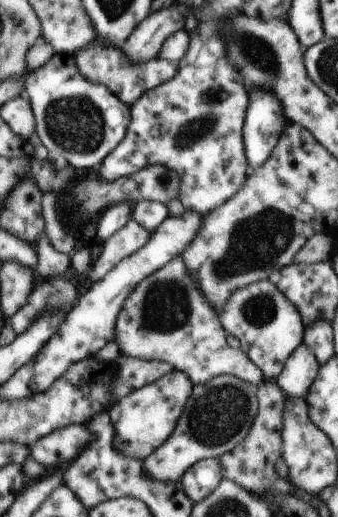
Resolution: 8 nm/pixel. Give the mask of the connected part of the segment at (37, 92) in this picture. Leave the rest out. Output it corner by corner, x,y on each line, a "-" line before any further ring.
59,53
52,60
47,61
41,69
35,69
26,81
26,93
36,122
35,131
43,146
49,151
48,160
53,163
71,165
78,172
89,174
99,167
115,147
126,137
129,123
133,120
130,107
121,101
105,85
94,83
87,78
78,67
76,55

